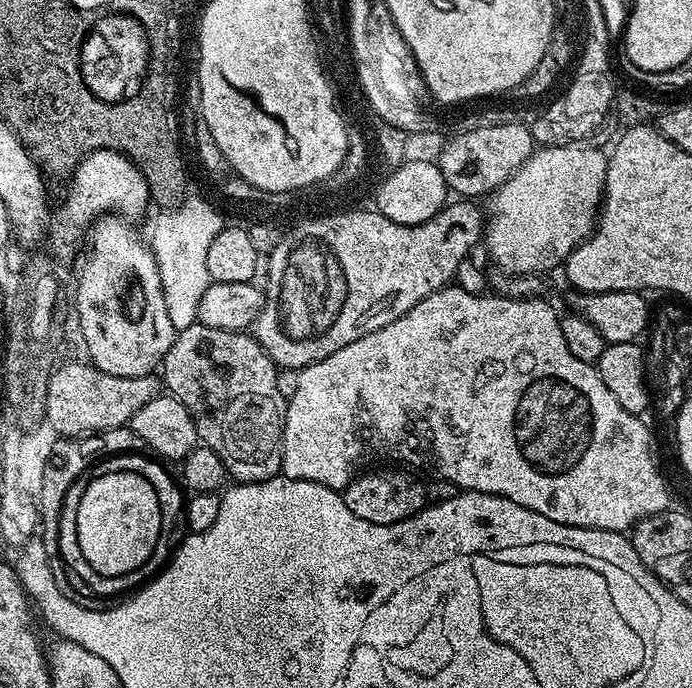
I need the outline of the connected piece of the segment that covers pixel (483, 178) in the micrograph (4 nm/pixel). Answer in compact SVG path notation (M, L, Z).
M507 122L488 125L464 133L457 131L453 140L445 143L439 158L440 173L453 193L464 198L487 197L501 188L532 156L534 141L525 124Z

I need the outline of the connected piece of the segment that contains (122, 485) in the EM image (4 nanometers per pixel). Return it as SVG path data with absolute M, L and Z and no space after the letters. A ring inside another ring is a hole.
M112 473L101 477L92 476L86 489L86 494L82 494L82 502L78 502L78 546L82 550L82 558L99 576L115 576L117 578L127 577L129 572L138 572L149 563L152 551L156 548L156 543L160 540L160 527L165 527L166 521L161 515L156 515L156 496L148 489L147 484L143 484L143 479L138 474Z

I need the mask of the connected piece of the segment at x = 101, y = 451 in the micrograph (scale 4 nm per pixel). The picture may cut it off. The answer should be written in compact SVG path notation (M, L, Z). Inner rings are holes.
M125 426L123 428L111 428L105 432L97 432L79 438L56 438L56 440L51 441L51 446L49 457L46 459L46 468L43 471L38 539L46 546L50 570L54 570L54 582L58 582L58 590L62 590L62 594L66 594L66 598L70 602L78 602L84 608L90 608L94 604L93 597L83 587L78 586L77 581L64 567L64 559L60 556L58 522L62 514L62 506L66 502L66 494L70 490L70 486L80 475L87 473L93 465L109 456L117 456L120 453L139 453L145 447L145 442L142 438L138 438L138 434L132 432L131 427Z

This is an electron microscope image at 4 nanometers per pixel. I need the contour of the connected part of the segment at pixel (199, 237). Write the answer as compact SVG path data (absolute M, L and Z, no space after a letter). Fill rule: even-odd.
M187 197L179 208L160 215L150 235L150 247L158 262L163 297L170 322L177 331L197 323L198 306L211 284L207 269L207 251L224 227L219 212L202 198Z

